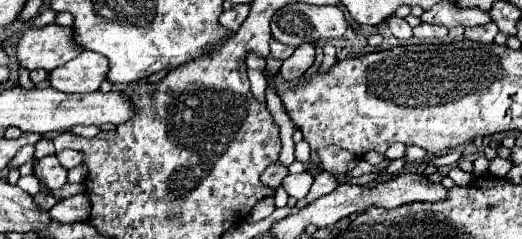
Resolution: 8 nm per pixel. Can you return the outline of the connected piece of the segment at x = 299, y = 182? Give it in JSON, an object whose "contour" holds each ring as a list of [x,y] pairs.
{"contour":[[[304,171],[301,174],[293,174],[293,178],[286,180],[284,182],[284,189],[288,192],[289,197],[295,197],[295,199],[305,199],[313,182],[314,177]]]}

